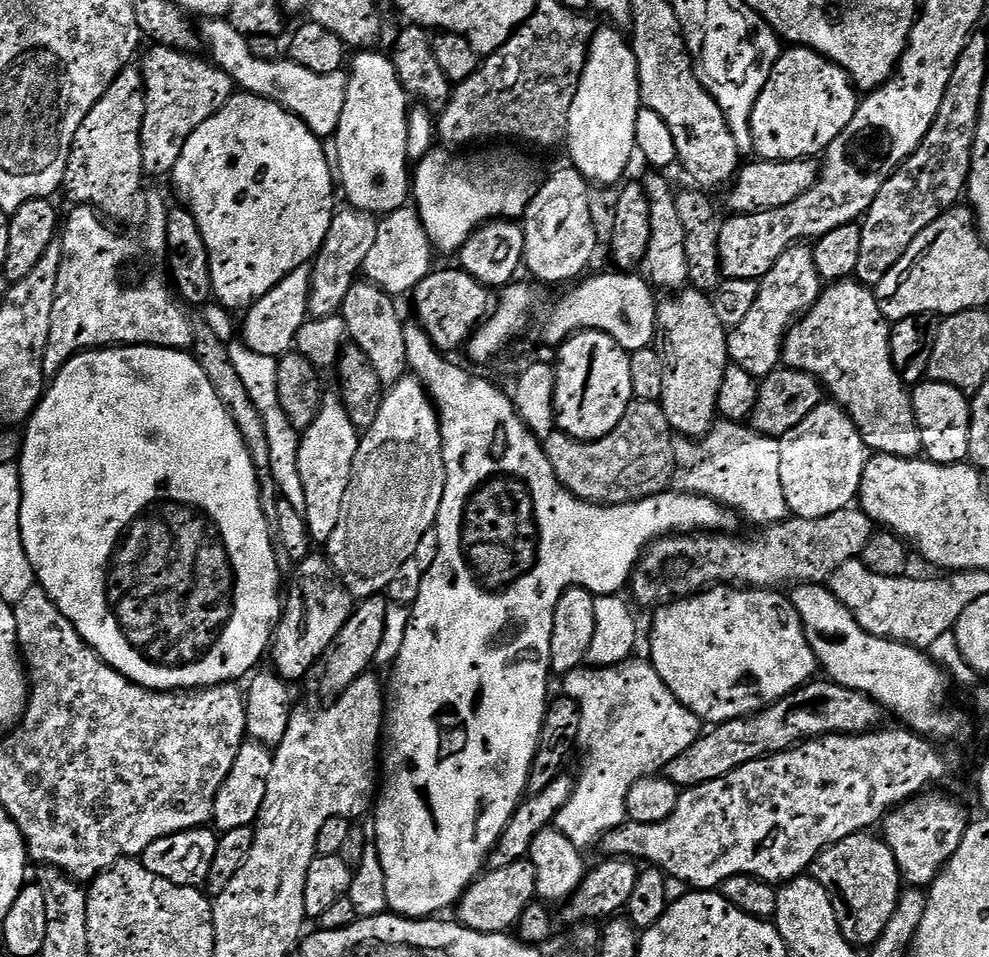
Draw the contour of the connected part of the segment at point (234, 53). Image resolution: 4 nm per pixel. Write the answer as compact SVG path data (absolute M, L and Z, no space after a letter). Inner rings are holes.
M207 17L199 23L198 31L203 43L212 52L210 56L214 66L233 78L239 89L257 99L282 105L303 120L316 136L330 138L335 135L345 106L345 94L348 92L345 71L316 74L287 58L282 58L282 61L264 60L252 54L251 41L226 18Z

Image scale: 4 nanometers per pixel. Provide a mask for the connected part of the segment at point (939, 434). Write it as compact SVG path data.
M923 382L911 389L912 409L920 427L920 443L927 459L936 464L958 464L968 460L972 409L970 400L959 388L949 384Z

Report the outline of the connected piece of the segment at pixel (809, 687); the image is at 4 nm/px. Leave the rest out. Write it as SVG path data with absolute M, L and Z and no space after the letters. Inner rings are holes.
M831 682L816 683L805 684L754 716L727 720L708 730L712 732L705 731L699 740L667 764L662 770L663 775L681 790L697 788L711 780L721 780L727 772L741 768L746 762L785 752L806 740L819 740L822 736L856 736L860 732L871 732L879 725L876 723L882 709L865 692L855 692Z

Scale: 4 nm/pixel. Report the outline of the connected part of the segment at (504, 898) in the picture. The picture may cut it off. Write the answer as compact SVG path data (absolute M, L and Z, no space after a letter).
M528 858L485 871L472 881L458 901L459 923L475 932L507 933L520 923L520 915L537 899L535 868Z

